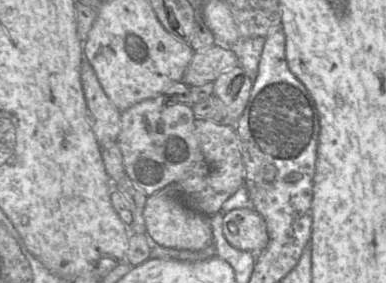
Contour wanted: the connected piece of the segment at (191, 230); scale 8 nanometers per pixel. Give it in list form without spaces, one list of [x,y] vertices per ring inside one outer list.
[[[168,185],[146,199],[143,217],[152,244],[186,250],[201,250],[213,244],[209,218],[189,209],[180,199],[176,185]]]

